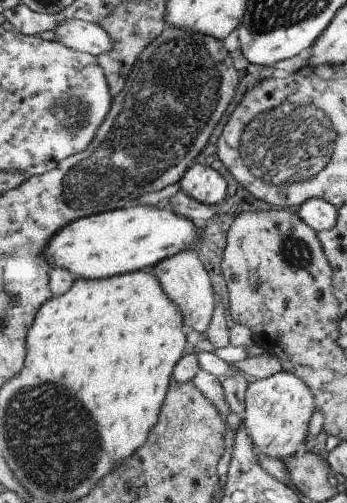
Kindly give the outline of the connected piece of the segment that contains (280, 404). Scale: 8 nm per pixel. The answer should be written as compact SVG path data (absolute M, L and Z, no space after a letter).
M282 370L261 380L250 380L245 391L242 423L260 453L285 462L290 456L304 450L304 443L309 437L308 421L316 408L304 382L298 376Z

